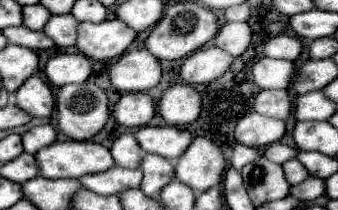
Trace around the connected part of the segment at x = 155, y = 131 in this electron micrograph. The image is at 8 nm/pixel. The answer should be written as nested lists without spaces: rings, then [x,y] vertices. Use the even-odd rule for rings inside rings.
[[[141,127],[137,131],[137,141],[145,153],[155,153],[167,159],[177,159],[193,141],[193,135],[187,129],[179,127]]]

